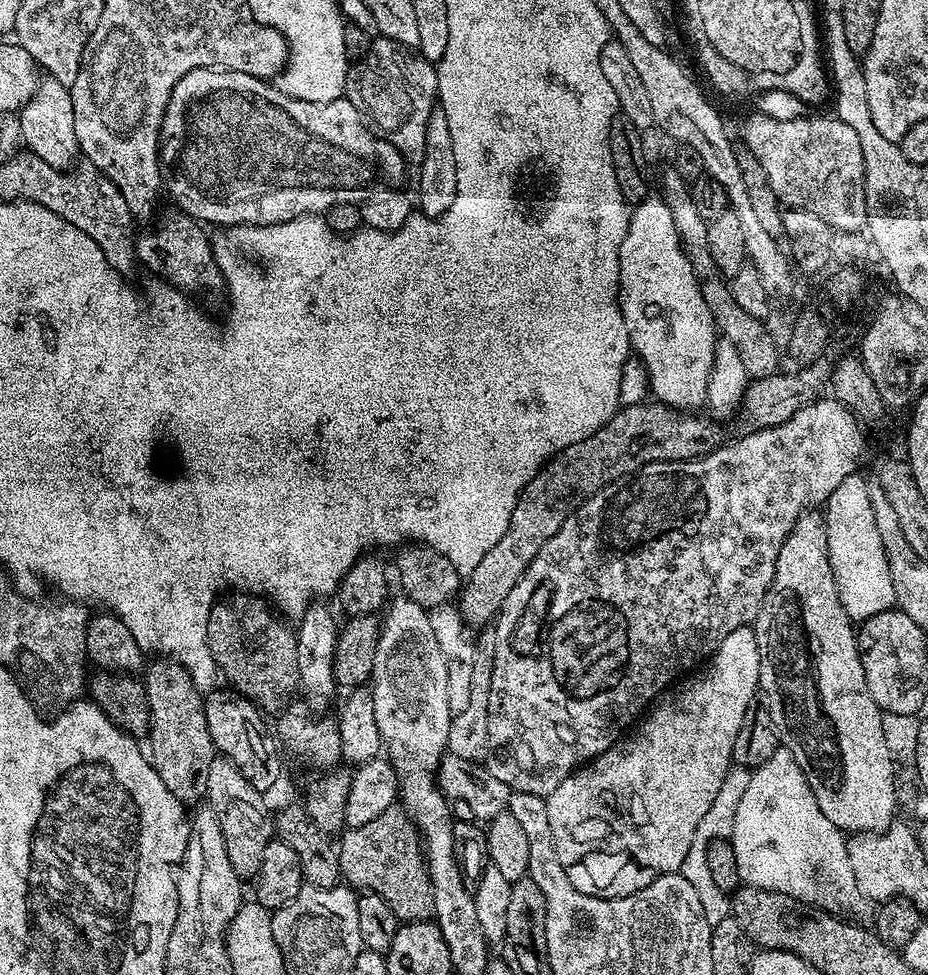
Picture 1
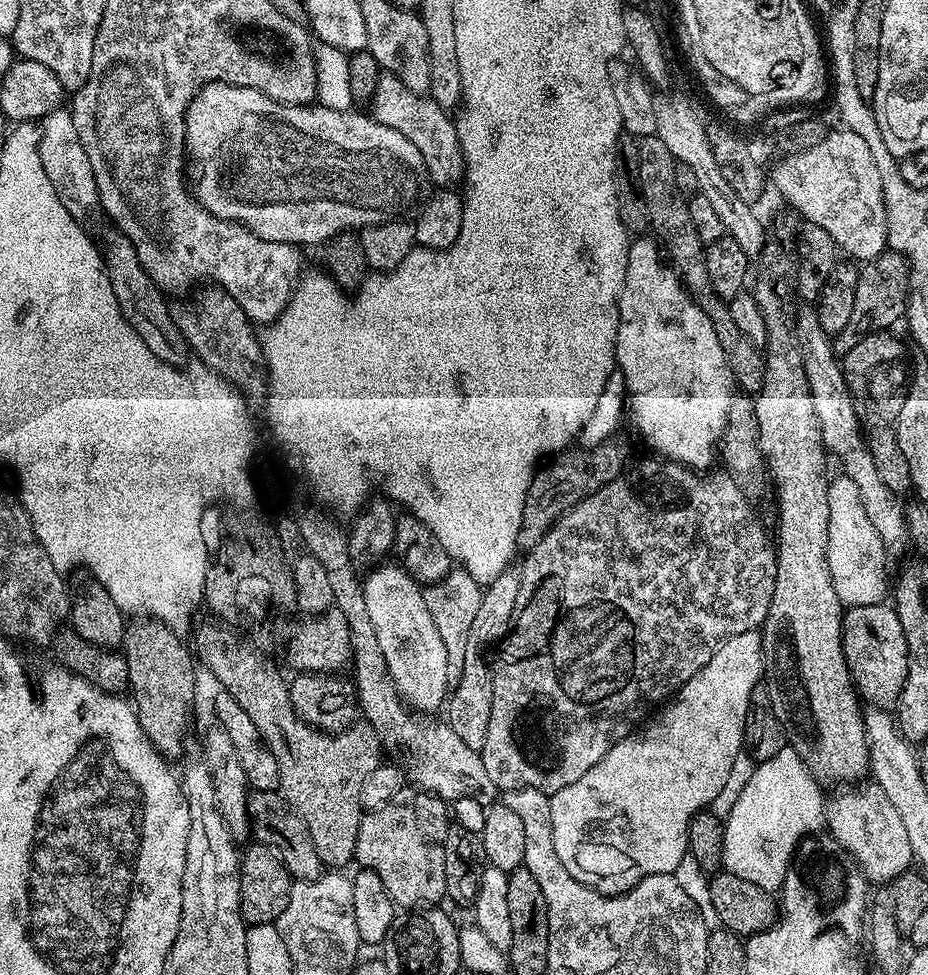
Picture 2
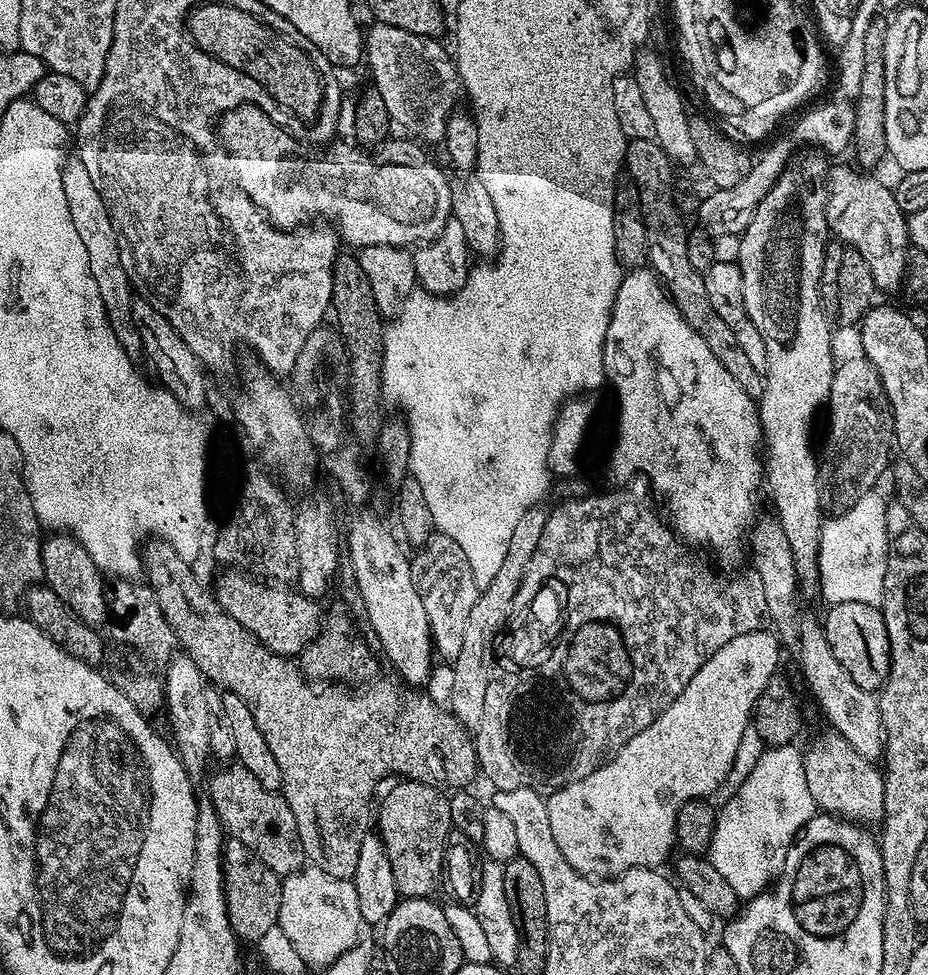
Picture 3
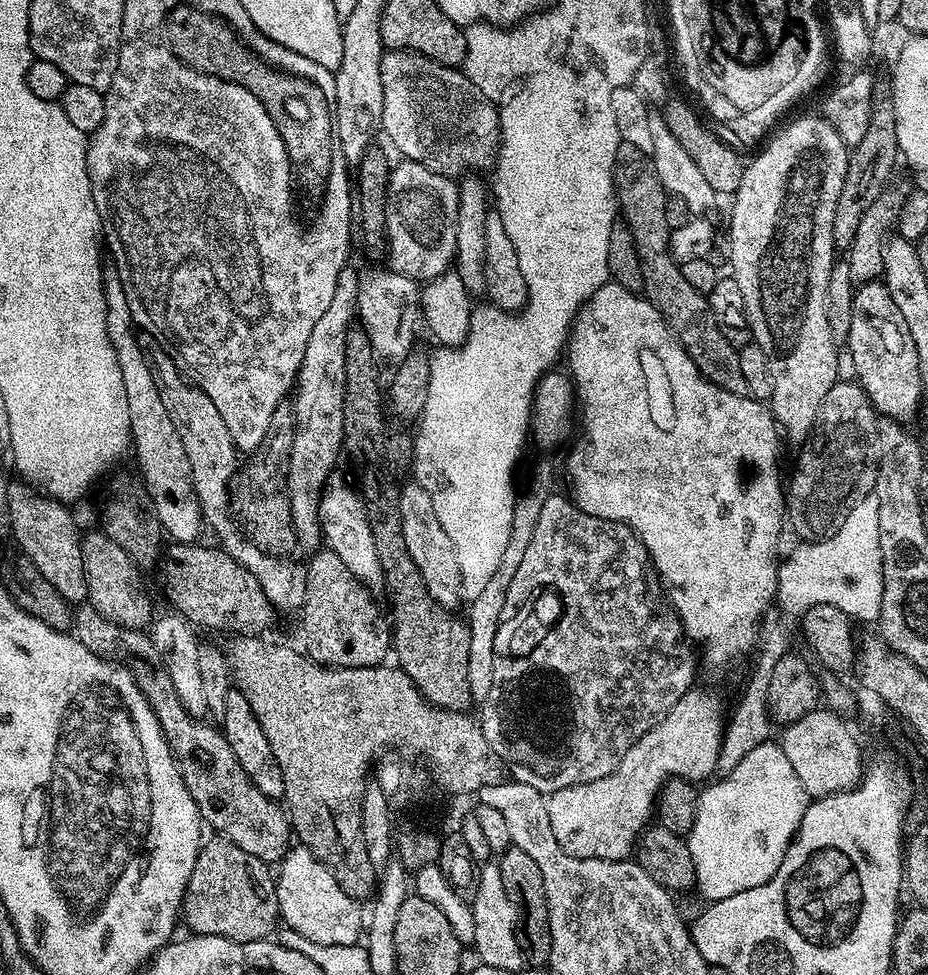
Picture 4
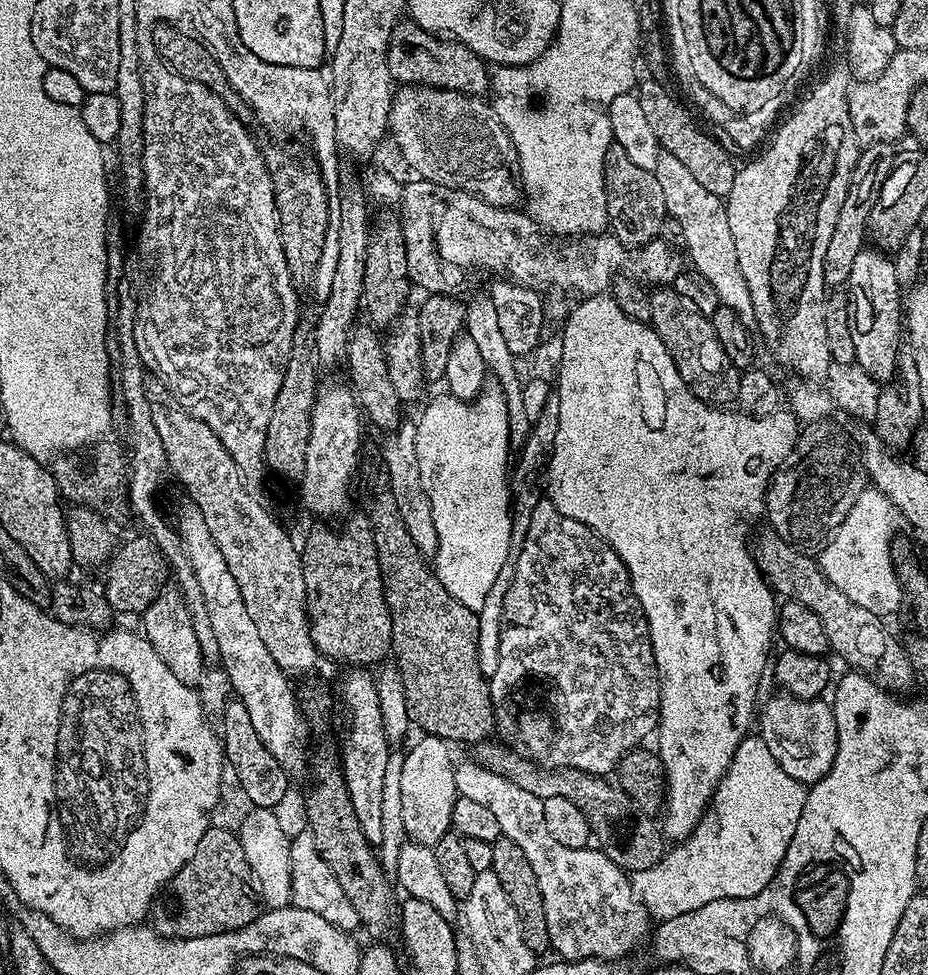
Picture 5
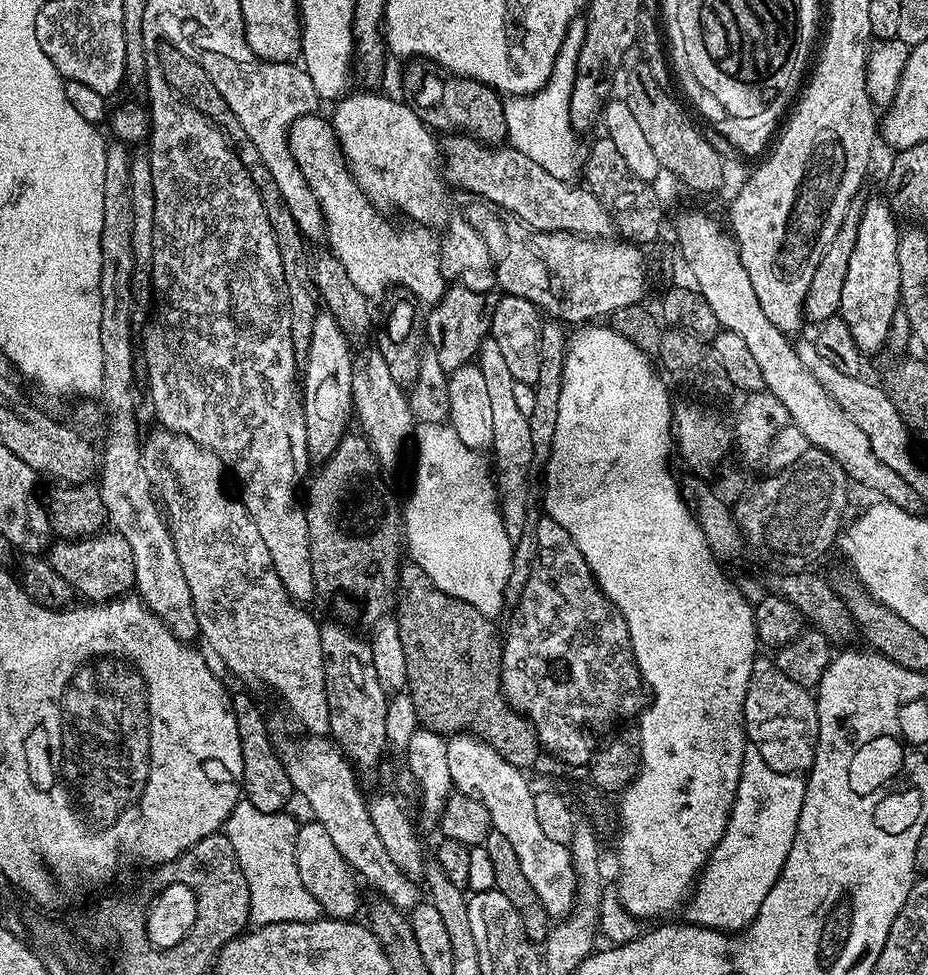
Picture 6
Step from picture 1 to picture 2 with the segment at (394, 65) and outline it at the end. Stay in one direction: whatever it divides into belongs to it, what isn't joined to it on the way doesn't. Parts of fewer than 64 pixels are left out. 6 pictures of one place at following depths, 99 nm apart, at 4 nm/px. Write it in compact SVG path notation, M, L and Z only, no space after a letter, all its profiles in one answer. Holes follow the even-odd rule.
M391 74L381 75L372 99L370 115L382 126L390 126L390 130L398 130L402 138L410 138L414 146L418 146L418 154L422 154L426 176L429 181L440 184L436 186L456 186L464 179L464 155L456 134L453 117L445 109L438 106L431 95L410 90L398 77Z

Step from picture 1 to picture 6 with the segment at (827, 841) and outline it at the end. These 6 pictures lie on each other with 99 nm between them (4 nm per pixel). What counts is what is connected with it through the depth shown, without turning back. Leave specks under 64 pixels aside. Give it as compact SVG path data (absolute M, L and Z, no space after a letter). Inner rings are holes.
M745 747L742 774L738 782L732 813L728 815L728 825L718 846L704 863L704 869L700 871L694 891L686 904L687 919L691 923L703 924L705 928L723 930L729 934L739 933L751 924L752 919L758 914L762 902L766 902L766 894L770 894L770 890L776 879L779 878L786 858L790 854L798 818L802 814L803 801L804 780L799 775L774 770L764 761L757 748Z

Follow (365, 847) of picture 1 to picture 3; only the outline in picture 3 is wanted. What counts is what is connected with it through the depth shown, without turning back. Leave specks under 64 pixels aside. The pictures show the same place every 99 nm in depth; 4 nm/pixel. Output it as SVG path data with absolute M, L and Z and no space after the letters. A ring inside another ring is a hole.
M405 779L397 782L394 790L390 790L390 794L386 794L379 801L380 813L377 816L375 813L374 828L386 846L386 858L390 858L390 870L394 870L394 882L401 897L431 897L436 884L438 888L441 883L444 875L444 846L448 843L449 832L453 831L448 802L449 797L441 789L417 780Z

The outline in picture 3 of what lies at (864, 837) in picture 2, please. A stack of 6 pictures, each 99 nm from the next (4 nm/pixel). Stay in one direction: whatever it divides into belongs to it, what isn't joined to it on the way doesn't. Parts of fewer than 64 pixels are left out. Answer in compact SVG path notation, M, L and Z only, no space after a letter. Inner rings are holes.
M827 734L828 736L820 736L813 742L809 748L806 748L804 752L804 765L806 766L806 786L810 786L810 794L814 798L817 809L821 813L830 816L839 816L842 820L851 820L861 826L872 826L877 822L884 819L884 774L883 771L873 761L862 758L862 754L858 754L858 750L854 750L854 746L850 746L850 742L846 742L843 736L837 736L835 734Z

